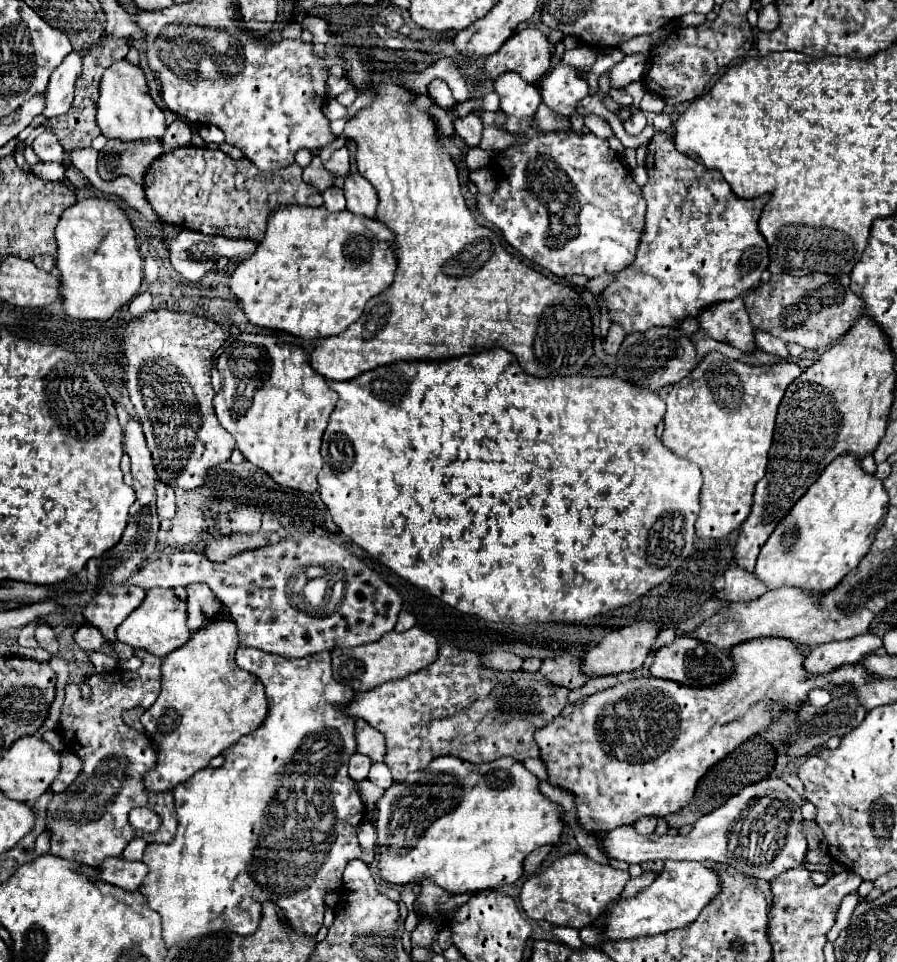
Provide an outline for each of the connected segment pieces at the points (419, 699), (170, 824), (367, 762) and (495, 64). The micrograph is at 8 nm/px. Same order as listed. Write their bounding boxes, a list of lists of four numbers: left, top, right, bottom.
[[347,644,569,782],[47,648,177,866],[349,754,371,782],[485,30,553,84]]

